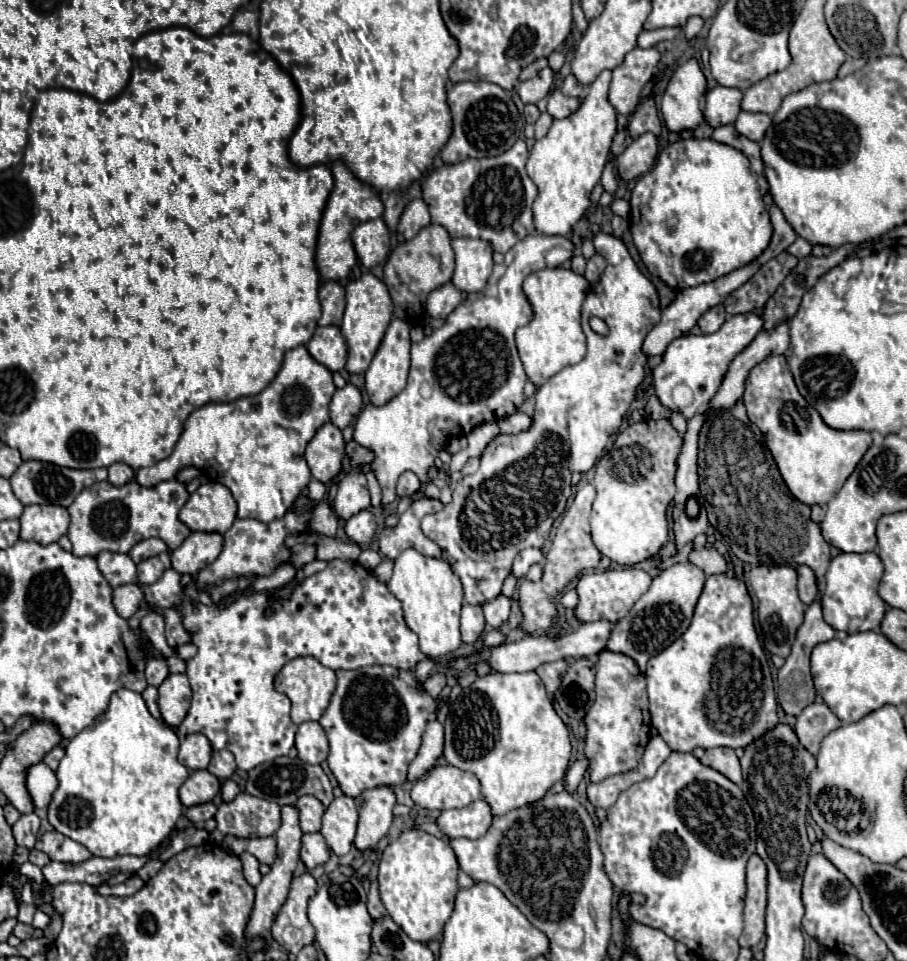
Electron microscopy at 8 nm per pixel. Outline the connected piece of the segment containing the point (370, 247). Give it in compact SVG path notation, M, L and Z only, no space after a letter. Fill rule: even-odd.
M382 218L362 222L352 232L352 244L366 268L374 268L388 258L390 252L390 232Z

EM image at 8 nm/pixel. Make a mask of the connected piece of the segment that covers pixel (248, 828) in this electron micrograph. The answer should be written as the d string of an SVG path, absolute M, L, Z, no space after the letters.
M240 792L232 802L218 806L216 822L222 834L238 838L272 836L280 828L280 806Z

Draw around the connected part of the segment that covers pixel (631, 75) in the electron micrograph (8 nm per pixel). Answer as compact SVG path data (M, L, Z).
M634 48L624 58L624 62L618 68L614 68L608 100L618 114L628 116L636 108L642 88L658 72L658 60L660 52L656 48Z

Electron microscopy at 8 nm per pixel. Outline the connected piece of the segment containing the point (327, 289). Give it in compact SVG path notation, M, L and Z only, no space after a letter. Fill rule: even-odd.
M324 282L318 290L318 298L322 302L322 318L318 326L340 326L344 314L344 286L338 282Z

